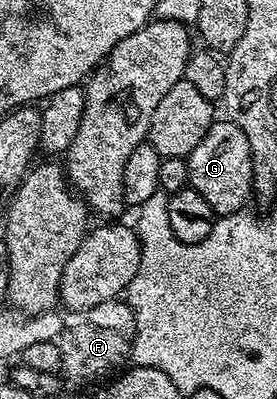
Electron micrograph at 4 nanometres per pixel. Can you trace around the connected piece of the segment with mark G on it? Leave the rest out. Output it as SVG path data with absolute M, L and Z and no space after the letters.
M229 118L215 119L214 125L204 134L200 146L192 150L186 160L189 187L194 188L212 206L215 217L227 216L233 212L241 212L247 207L246 199L251 199L254 190L254 159L248 146L248 138L240 126L236 126Z

